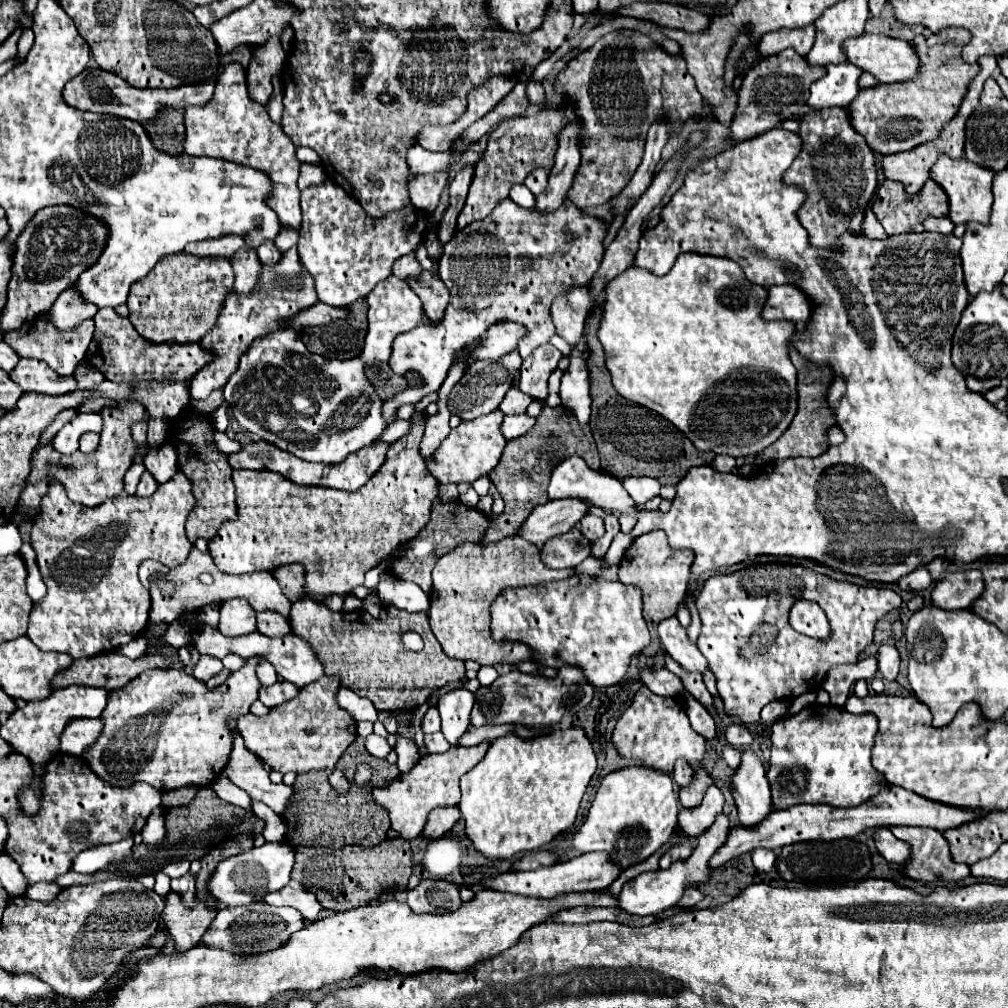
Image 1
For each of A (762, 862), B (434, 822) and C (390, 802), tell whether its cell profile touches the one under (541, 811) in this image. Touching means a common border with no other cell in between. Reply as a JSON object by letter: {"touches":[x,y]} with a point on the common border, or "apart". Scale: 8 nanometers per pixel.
{"A":"apart","B":{"touches":[459,811]},"C":{"touches":[468,771]}}

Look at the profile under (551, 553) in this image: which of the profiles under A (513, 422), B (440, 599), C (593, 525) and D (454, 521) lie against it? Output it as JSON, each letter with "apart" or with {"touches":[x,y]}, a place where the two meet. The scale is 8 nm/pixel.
{"A":"apart","B":{"touches":[548,567]},"C":{"touches":[583,534]},"D":"apart"}

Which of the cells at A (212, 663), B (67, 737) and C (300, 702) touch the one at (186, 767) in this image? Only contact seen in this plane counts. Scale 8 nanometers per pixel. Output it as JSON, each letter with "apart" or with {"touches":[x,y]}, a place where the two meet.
{"A":{"touches":[197,679]},"B":{"touches":[96,737]},"C":{"touches":[242,716]}}

